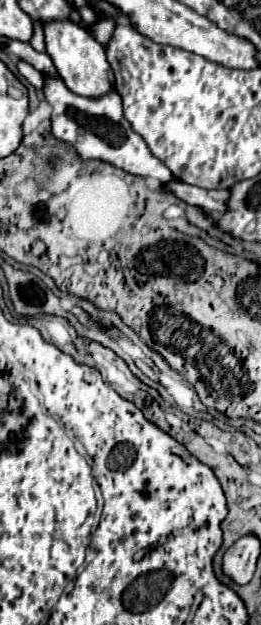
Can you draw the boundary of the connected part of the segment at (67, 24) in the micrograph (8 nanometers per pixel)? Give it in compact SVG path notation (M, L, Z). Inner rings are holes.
M36 20L44 30L44 42L46 42L46 54L52 58L58 74L62 76L64 84L80 96L102 96L114 88L114 74L104 60L104 48L78 24L70 20Z

